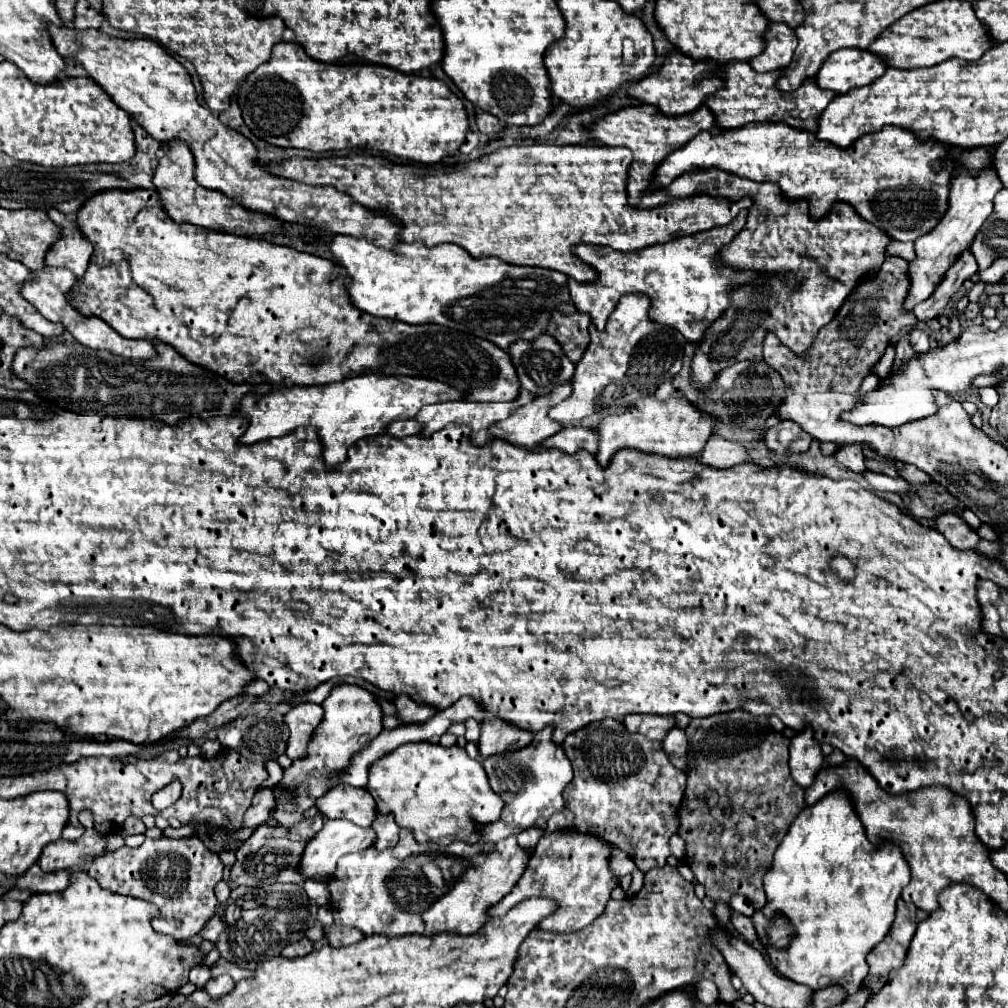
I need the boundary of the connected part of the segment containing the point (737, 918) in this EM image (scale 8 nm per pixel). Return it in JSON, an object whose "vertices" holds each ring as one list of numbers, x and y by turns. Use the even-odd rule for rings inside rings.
{"vertices":[[733,911,731,923,733,923,733,929,735,929,743,939,747,939,749,943,753,943,753,941,757,939,757,931,755,931,755,925,753,925,751,917,745,917,745,915]]}

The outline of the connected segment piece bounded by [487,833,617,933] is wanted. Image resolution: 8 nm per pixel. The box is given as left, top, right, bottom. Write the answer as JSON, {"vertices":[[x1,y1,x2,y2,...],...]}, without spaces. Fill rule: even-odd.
{"vertices":[[551,833,543,835,537,847,533,849,525,873,515,883,509,895,505,895,497,905,487,909,489,917,503,917,511,907,529,897,549,897,557,901,555,913,545,917,537,927,553,933,575,933,595,921,609,897,617,887,617,879,611,875,607,867,609,845,601,839,581,835,581,833]]}

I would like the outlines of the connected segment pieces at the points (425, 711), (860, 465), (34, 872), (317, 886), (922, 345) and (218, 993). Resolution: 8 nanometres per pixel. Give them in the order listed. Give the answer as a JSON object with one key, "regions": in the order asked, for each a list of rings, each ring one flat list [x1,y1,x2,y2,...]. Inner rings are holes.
{"regions":[[[397,695,393,699,393,705,397,707,397,719,401,723,421,723,421,721,427,721,435,709,429,707,429,705,419,705,415,701,411,701,411,697,403,697,403,695]],[[843,445,835,451,833,455,841,465,845,465,847,469,855,471,855,473,863,473,865,471,865,463,863,463,863,451,861,445]],[[31,865,27,873,17,877,17,889,29,889,33,893,53,893,63,891,69,883,69,871,55,871,55,873,43,873,39,865]],[[307,879,305,881,305,893,309,899,313,899,317,905,327,905,331,893,327,893,327,883,325,881,315,881,315,879]],[[913,327,909,331,909,343,911,343,915,353,927,353,927,349,929,349,929,335,923,329]],[[219,975,219,977,211,977,207,983,205,983,205,991,211,995,211,997,223,997,223,995,229,995,235,987,235,981,227,975]]]}

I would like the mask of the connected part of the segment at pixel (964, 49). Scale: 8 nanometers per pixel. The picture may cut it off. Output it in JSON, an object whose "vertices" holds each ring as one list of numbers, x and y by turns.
{"vertices":[[935,1,931,5,923,5,915,9,915,13,907,13,889,25,869,47,869,51,887,59,891,67,897,69,919,69,933,67,945,59,959,57,965,61,979,59,987,49,995,45,987,27,975,17,973,3,969,1]]}

